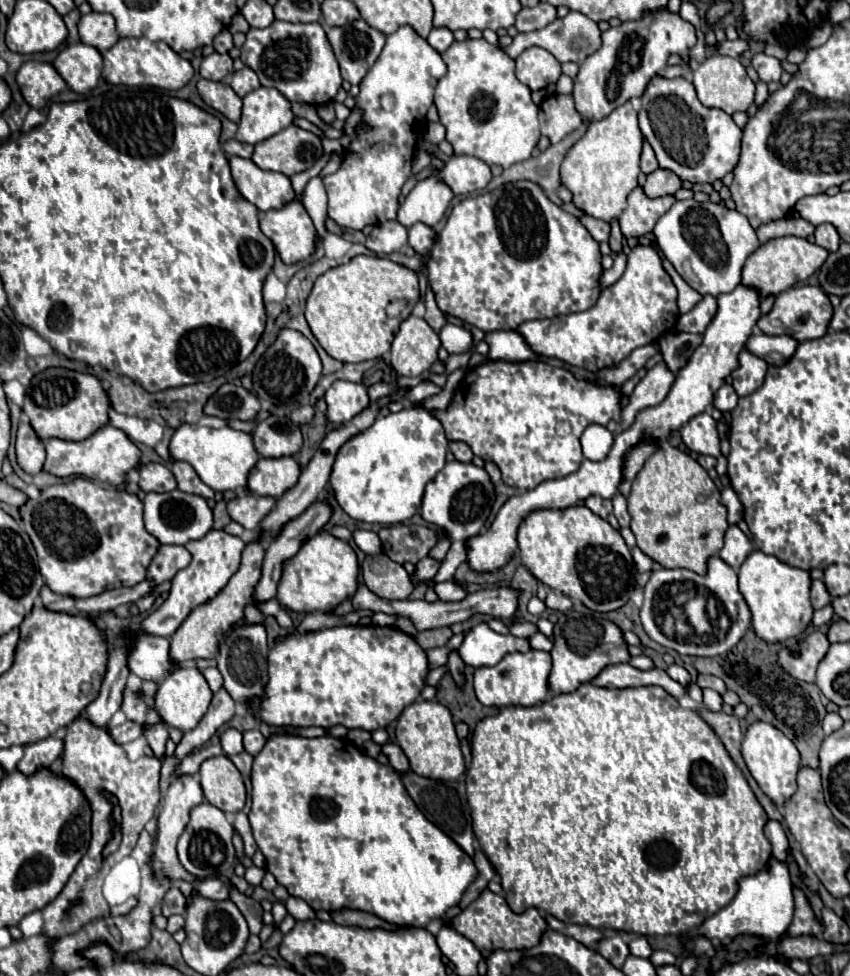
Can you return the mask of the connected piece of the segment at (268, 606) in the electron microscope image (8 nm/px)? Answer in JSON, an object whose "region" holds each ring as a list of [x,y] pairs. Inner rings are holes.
{"region":[[[252,540],[246,544],[241,555],[240,568],[230,578],[228,586],[224,586],[224,590],[220,594],[216,594],[216,598],[212,598],[212,600],[200,604],[196,610],[192,610],[192,614],[188,614],[188,618],[182,622],[182,626],[174,632],[172,642],[170,642],[170,656],[174,662],[186,662],[186,660],[198,660],[198,658],[216,658],[218,644],[224,638],[224,634],[228,632],[228,628],[244,620],[244,606],[246,604],[258,606],[266,616],[276,616],[282,628],[292,628],[290,616],[286,614],[286,610],[276,600],[268,600],[268,602],[256,602],[254,600],[254,588],[256,588],[262,574],[264,556],[265,549],[260,540]]]}

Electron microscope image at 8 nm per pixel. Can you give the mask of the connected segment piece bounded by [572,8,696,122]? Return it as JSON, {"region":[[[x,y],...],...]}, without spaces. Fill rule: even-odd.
{"region":[[[652,10],[640,20],[622,22],[602,32],[602,46],[590,54],[574,78],[574,102],[584,120],[594,122],[608,116],[634,96],[642,96],[648,82],[666,68],[670,54],[686,54],[696,44],[694,26],[680,18],[678,12]]]}

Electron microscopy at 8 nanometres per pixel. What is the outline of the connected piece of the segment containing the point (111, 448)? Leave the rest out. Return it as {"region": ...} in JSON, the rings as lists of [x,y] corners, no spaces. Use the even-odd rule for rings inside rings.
{"region":[[[106,424],[96,434],[88,436],[82,442],[68,442],[60,438],[50,438],[46,444],[46,462],[44,470],[48,470],[54,476],[66,478],[66,476],[86,476],[90,480],[100,480],[112,486],[118,486],[124,482],[124,476],[140,462],[140,450],[136,444],[118,428]]]}

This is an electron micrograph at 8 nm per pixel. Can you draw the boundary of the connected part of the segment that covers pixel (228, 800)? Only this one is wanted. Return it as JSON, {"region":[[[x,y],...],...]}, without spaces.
{"region":[[[214,756],[200,766],[200,786],[204,798],[224,812],[238,812],[244,808],[246,790],[238,768],[228,756]]]}

